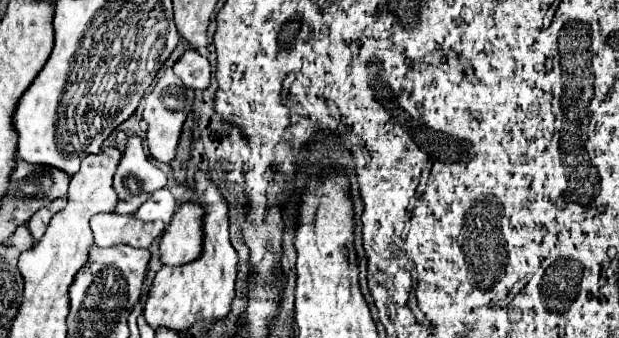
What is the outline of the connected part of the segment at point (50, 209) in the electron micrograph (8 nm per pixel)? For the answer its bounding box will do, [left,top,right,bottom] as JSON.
[27,197,65,243]

